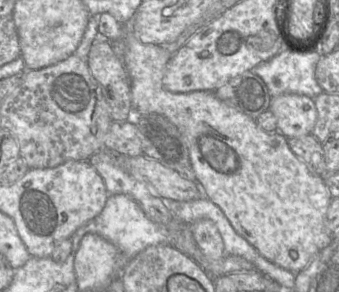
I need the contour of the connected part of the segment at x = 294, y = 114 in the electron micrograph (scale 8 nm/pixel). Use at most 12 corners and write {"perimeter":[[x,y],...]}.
{"perimeter":[[272,97],[269,110],[287,139],[310,135],[313,99]]}

